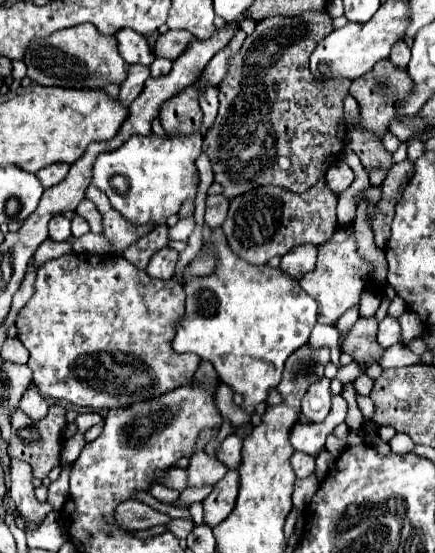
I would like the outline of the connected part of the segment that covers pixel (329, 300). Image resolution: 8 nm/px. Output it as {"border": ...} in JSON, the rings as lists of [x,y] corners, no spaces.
{"border":[[[353,224],[339,226],[331,240],[319,246],[319,258],[313,272],[305,274],[299,284],[311,298],[319,304],[319,322],[321,324],[335,324],[339,316],[343,316],[345,310],[355,306],[359,302],[359,292],[365,288],[379,290],[375,280],[371,278],[371,264],[367,264],[363,258],[359,258],[355,250],[355,236],[353,236]]]}

